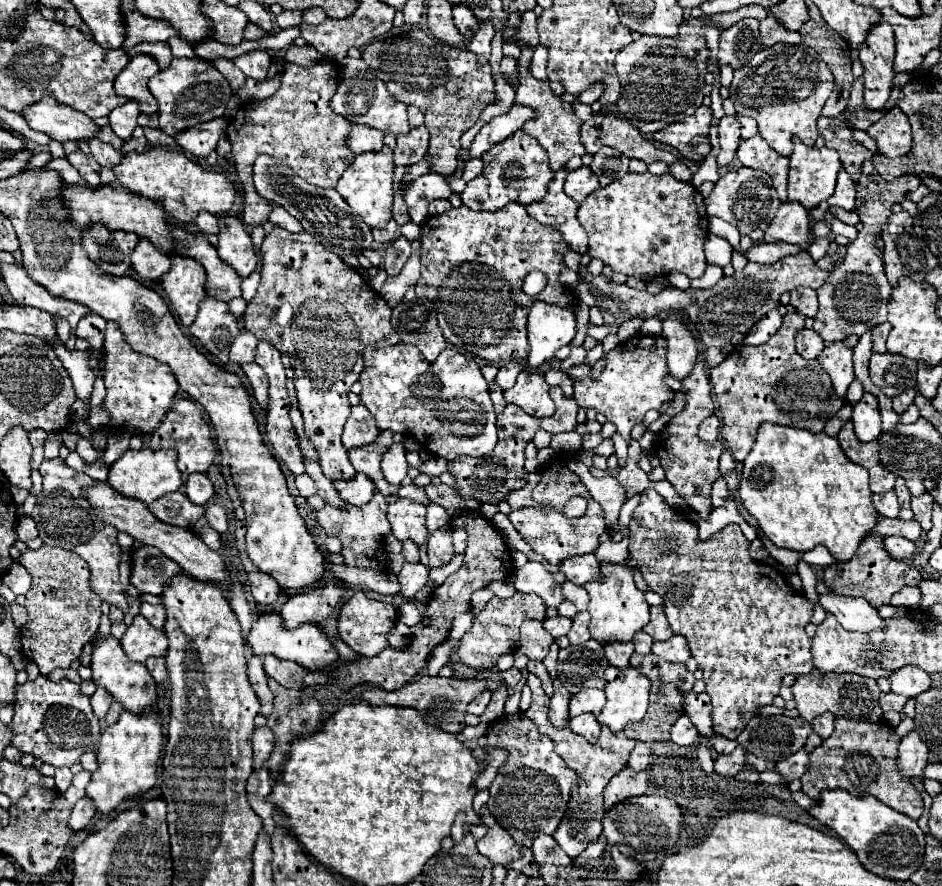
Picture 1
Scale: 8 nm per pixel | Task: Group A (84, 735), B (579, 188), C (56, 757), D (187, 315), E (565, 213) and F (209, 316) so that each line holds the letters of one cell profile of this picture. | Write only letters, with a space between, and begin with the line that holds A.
A C
B
D
E
F

